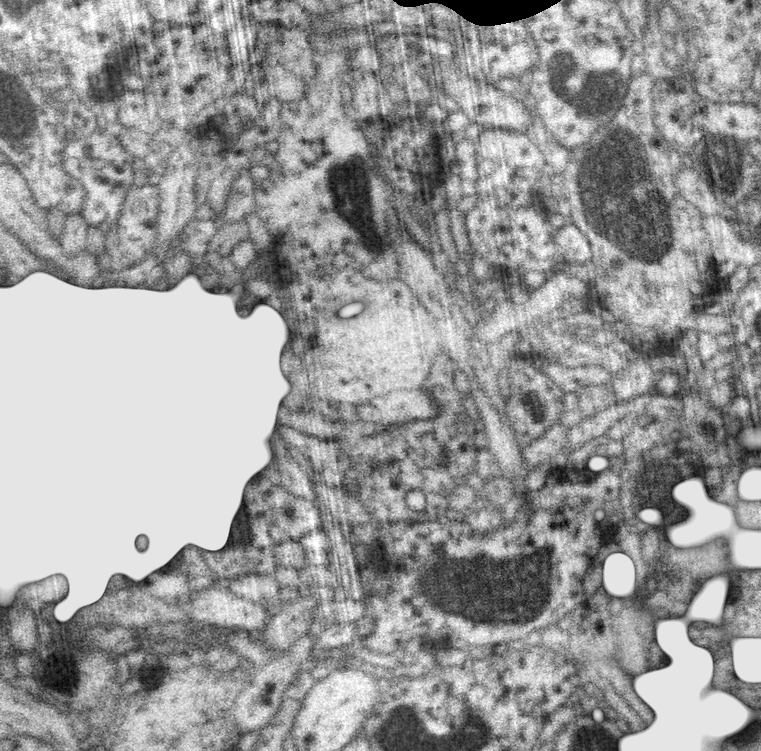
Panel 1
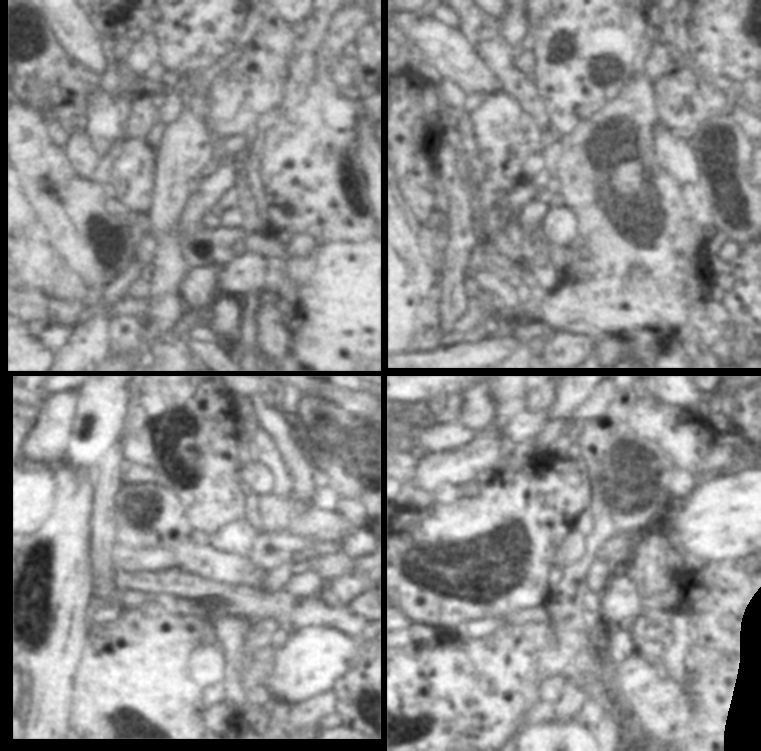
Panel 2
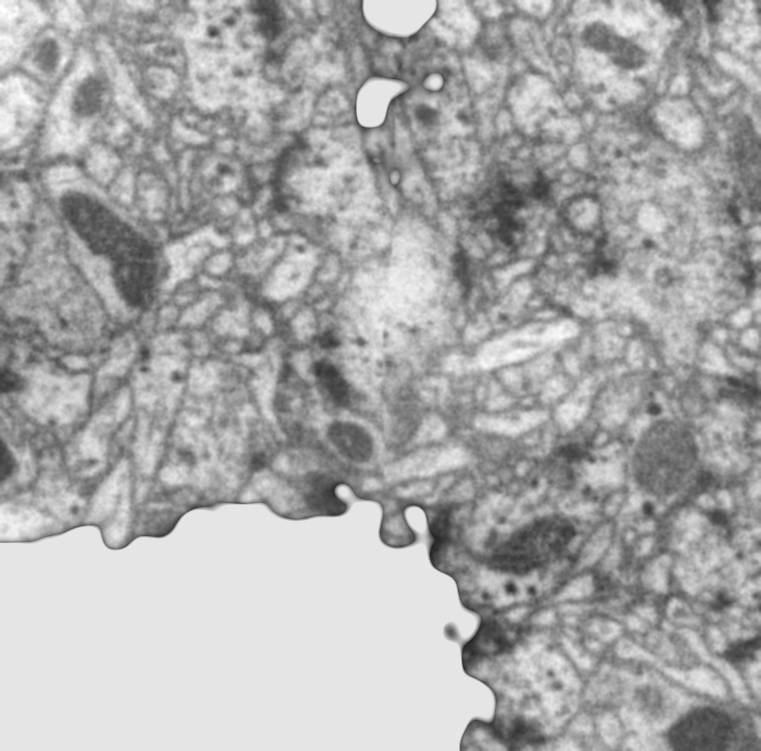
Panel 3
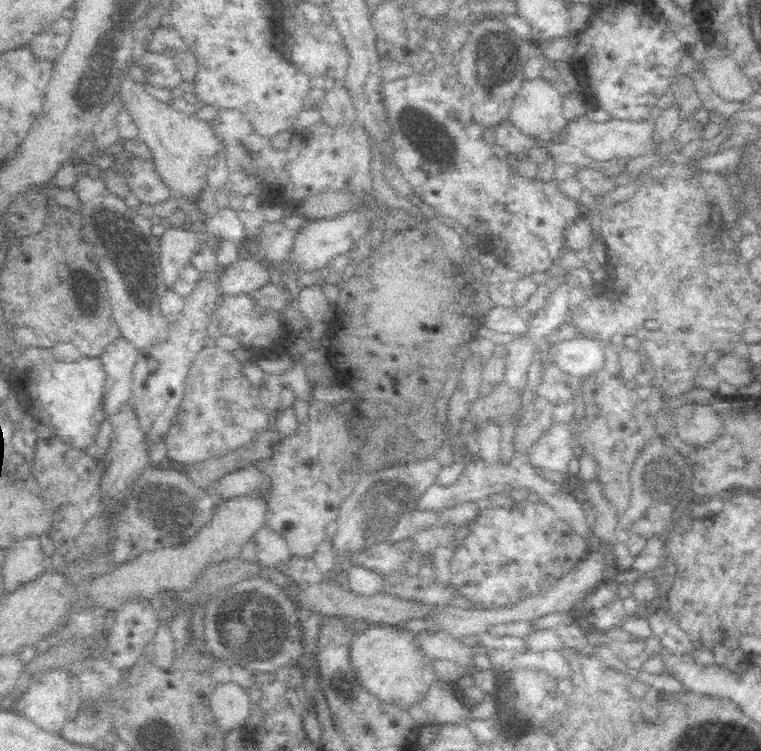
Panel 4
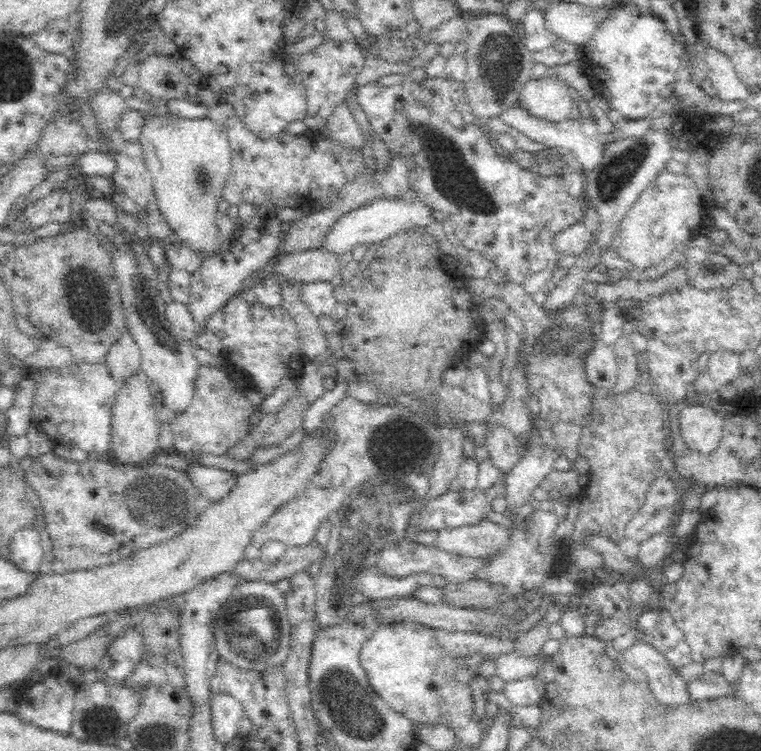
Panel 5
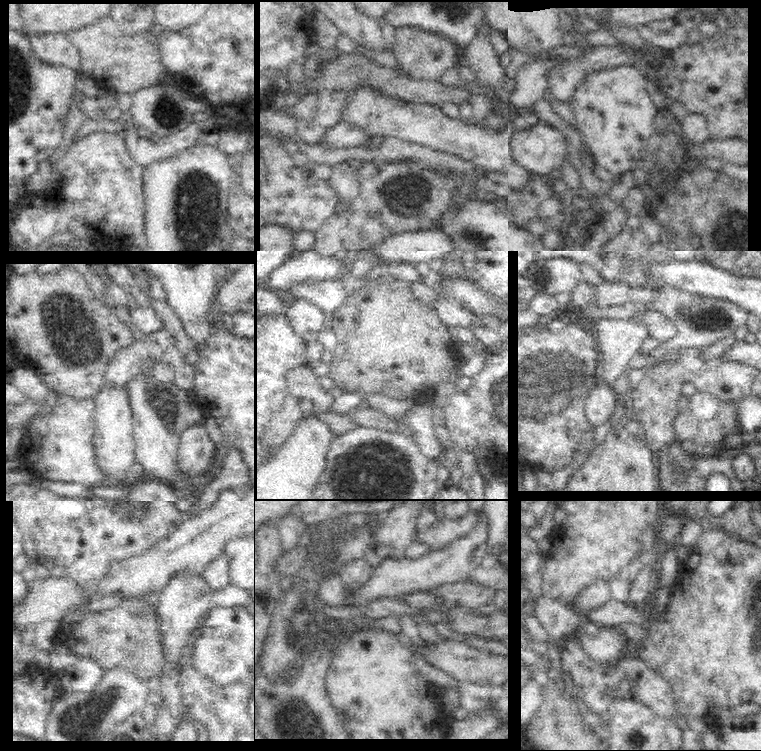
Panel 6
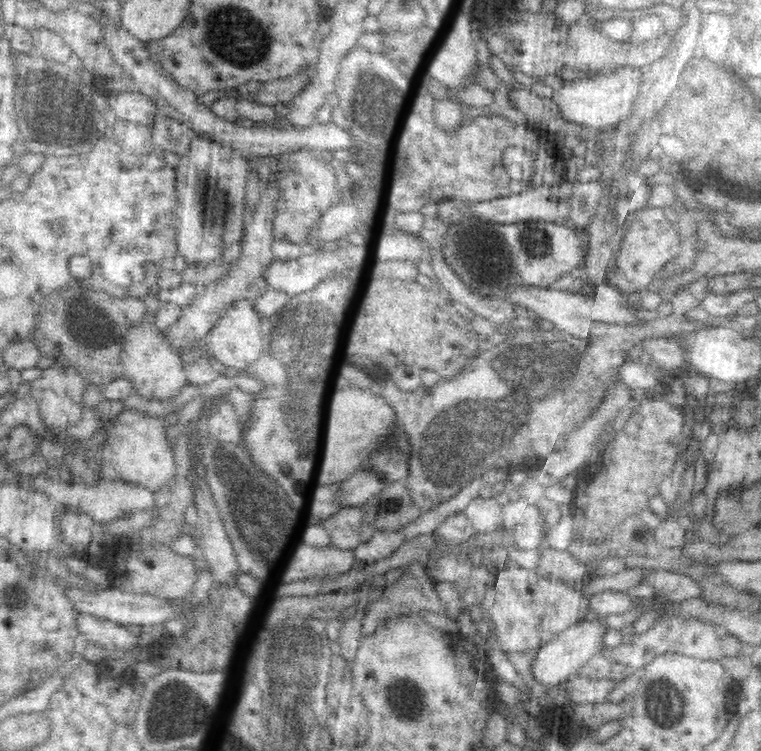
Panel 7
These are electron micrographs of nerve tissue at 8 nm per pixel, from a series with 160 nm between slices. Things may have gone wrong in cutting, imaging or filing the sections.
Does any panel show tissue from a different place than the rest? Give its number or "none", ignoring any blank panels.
none

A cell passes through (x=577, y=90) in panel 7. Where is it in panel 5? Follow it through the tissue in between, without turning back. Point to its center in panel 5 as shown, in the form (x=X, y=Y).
(x=547, y=99)

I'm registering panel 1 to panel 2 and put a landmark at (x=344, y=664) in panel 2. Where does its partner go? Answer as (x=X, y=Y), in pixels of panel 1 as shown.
(x=376, y=704)

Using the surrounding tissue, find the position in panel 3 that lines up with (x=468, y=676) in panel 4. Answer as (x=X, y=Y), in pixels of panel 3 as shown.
(x=470, y=661)

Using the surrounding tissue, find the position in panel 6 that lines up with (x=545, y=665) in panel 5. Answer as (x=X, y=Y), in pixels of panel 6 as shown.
(x=502, y=693)

